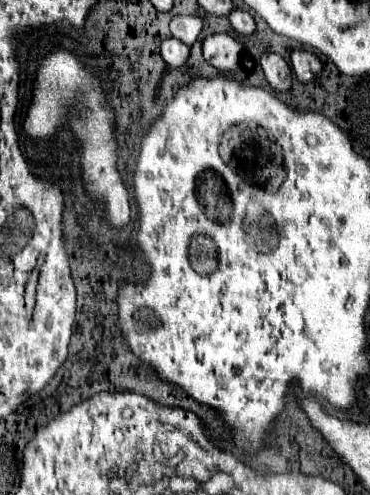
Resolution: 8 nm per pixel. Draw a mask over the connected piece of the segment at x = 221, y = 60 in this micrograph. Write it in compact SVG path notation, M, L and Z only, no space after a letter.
M215 33L203 41L203 57L221 73L239 69L243 45L229 33Z

